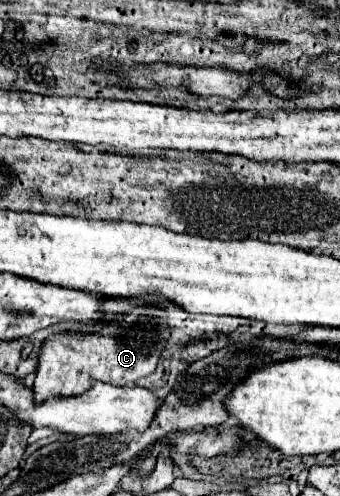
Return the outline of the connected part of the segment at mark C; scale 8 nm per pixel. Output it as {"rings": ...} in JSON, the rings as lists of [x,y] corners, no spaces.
{"rings":[[[137,306],[133,308],[131,314],[119,316],[115,322],[109,322],[99,334],[93,336],[81,336],[81,334],[59,334],[53,340],[45,342],[39,354],[39,364],[37,364],[37,376],[33,384],[33,398],[37,404],[59,396],[59,398],[69,398],[69,396],[81,396],[93,382],[107,382],[113,386],[131,386],[135,380],[149,376],[155,372],[155,366],[159,362],[159,352],[165,348],[169,338],[169,326],[167,326],[167,314],[163,308],[157,306]]]}

